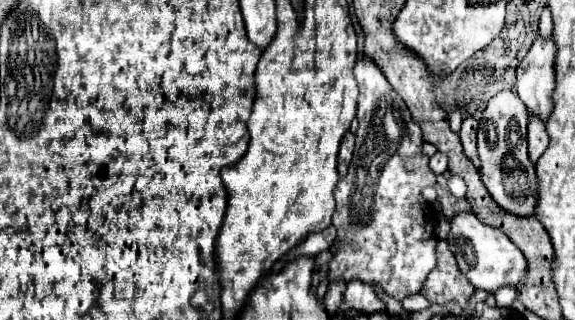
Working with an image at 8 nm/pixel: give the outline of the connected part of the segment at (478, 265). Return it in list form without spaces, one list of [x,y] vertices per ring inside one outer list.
[[[458,212],[448,222],[450,232],[446,236],[446,242],[450,246],[450,252],[456,256],[460,272],[474,288],[494,294],[502,286],[518,286],[526,274],[526,258],[514,246],[514,242],[502,234],[502,230],[480,222],[472,212]]]

